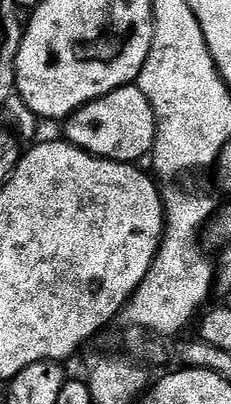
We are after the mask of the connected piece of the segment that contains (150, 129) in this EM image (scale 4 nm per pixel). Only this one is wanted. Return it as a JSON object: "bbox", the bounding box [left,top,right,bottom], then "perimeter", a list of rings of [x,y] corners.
{"bbox":[67,85,156,163],"perimeter":[[[124,85],[115,89],[98,100],[75,109],[71,117],[67,118],[67,140],[92,153],[95,157],[107,157],[109,161],[126,161],[140,163],[147,158],[152,151],[152,144],[156,138],[156,120],[154,111],[142,95],[142,91],[135,85]]]}

